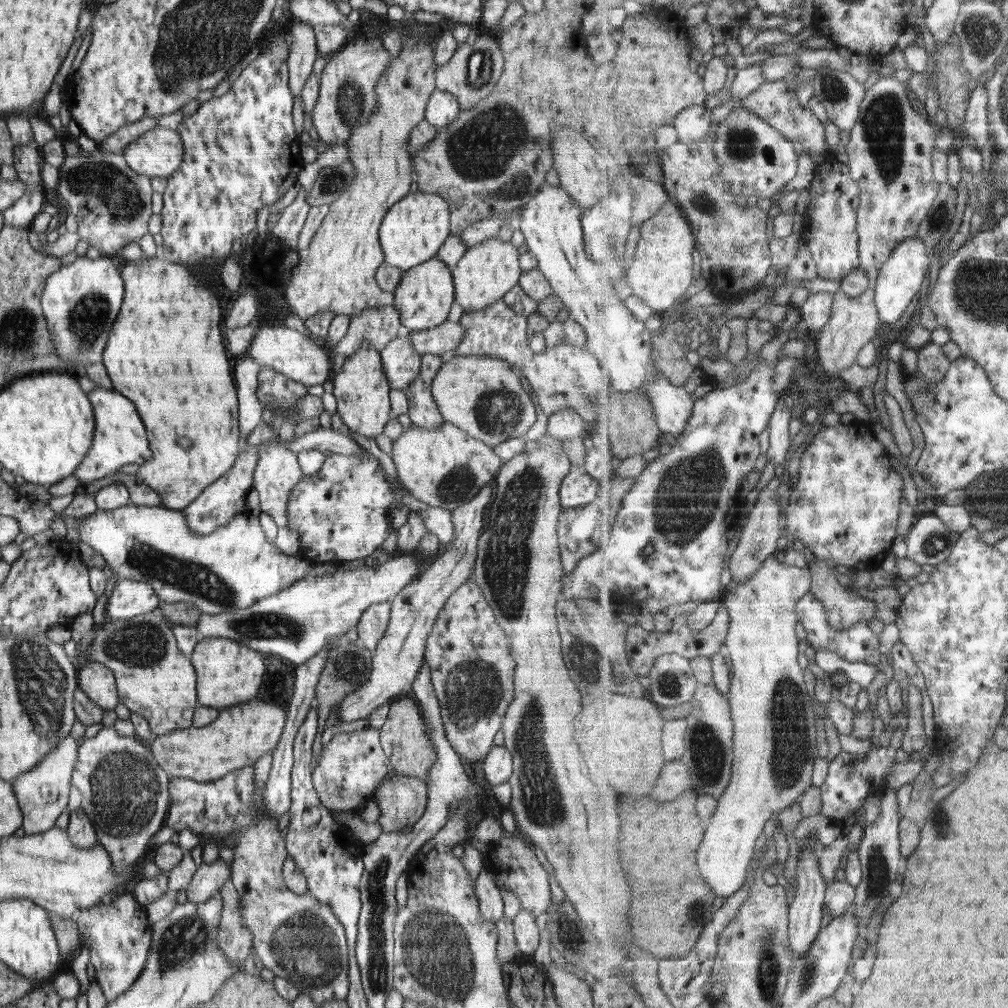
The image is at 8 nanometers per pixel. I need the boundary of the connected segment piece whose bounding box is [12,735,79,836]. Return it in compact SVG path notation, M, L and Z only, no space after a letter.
M69 735L62 742L58 742L58 746L48 756L44 756L36 768L20 774L12 782L12 789L20 803L26 835L30 836L50 830L55 826L58 816L68 807L71 776L74 772L78 749L78 738Z

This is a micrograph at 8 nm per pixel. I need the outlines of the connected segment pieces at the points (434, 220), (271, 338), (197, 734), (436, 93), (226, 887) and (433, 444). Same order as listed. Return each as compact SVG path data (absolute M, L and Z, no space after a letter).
M408 193L393 204L379 228L379 242L383 251L383 262L407 271L434 259L446 238L451 235L449 204L433 193Z
M260 324L258 332L250 342L247 354L260 365L260 368L270 366L276 372L307 388L325 383L330 378L330 370L333 366L333 355L325 345L319 345L315 337L310 339L306 334L298 333L284 325L272 327Z
M256 699L245 701L221 709L216 721L206 727L195 728L192 726L189 730L183 729L154 737L148 746L152 751L154 760L170 777L188 778L196 782L207 783L218 780L229 772L253 766L258 759L264 758L268 752L273 752L280 742L280 737L285 732L285 710L286 708L282 705L270 704Z
M436 88L428 99L425 120L440 130L451 124L460 110L458 100L451 92Z
M231 879L222 884L218 892L223 900L218 946L230 962L242 964L250 954L250 949L253 948L252 934L242 924L242 916L240 916L242 898L240 898Z
M448 422L440 424L434 430L411 425L408 430L402 432L402 436L398 440L393 441L391 454L398 478L416 499L424 504L451 511L472 500L488 481L494 480L503 465L502 459L494 453L494 449L490 445L470 437L461 428Z

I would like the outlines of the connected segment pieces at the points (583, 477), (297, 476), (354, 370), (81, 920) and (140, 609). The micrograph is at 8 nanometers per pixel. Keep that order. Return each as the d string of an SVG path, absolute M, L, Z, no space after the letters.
M574 464L560 486L560 504L566 508L590 504L598 496L598 481L587 473L582 464Z
M274 441L260 443L258 451L258 461L254 467L253 488L258 491L260 510L268 513L274 519L278 527L288 526L288 516L286 516L286 505L288 505L288 495L296 484L303 477L300 463L298 463L297 454L290 451L288 447L280 445Z
M368 342L360 346L360 350L346 358L340 373L334 376L334 396L337 400L336 412L340 414L345 428L362 434L362 436L376 437L383 433L384 426L391 419L391 400L389 399L388 378L384 374L381 354L370 348Z
M127 892L114 897L110 904L98 904L90 909L82 909L74 920L78 925L81 946L90 947L89 961L94 966L95 980L101 986L107 1002L116 1000L134 982L150 954L152 929L146 907L140 906Z
M119 578L108 600L105 617L130 619L140 614L156 612L159 599L150 584L134 579Z

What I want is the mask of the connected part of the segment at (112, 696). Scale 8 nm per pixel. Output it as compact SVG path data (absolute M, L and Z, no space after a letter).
M88 663L84 668L77 672L77 679L79 688L86 693L86 696L98 704L99 708L104 711L115 710L116 705L119 703L117 684L115 681L114 672L106 669L99 663Z

